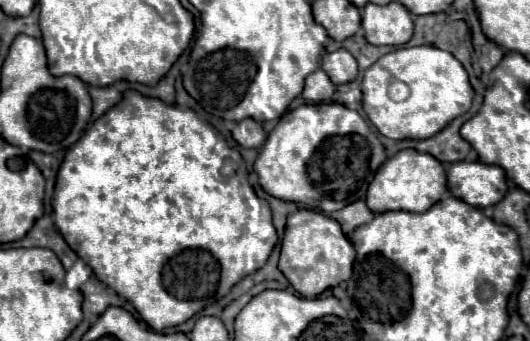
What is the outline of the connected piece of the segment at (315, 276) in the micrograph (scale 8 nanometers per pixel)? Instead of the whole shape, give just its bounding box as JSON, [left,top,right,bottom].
[278,209,354,297]

